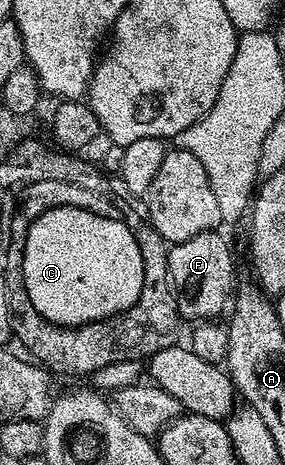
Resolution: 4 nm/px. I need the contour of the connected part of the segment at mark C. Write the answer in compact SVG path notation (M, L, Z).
M60 206L48 210L44 214L37 216L31 222L31 228L28 230L27 245L24 246L24 286L28 290L28 298L31 299L32 305L44 316L50 323L58 325L75 326L79 324L91 324L97 320L104 320L109 317L120 314L128 310L140 298L140 290L144 286L144 262L140 258L140 246L136 246L136 238L132 230L126 225L125 219L104 218L100 214L92 214L88 210L80 210L76 206Z

